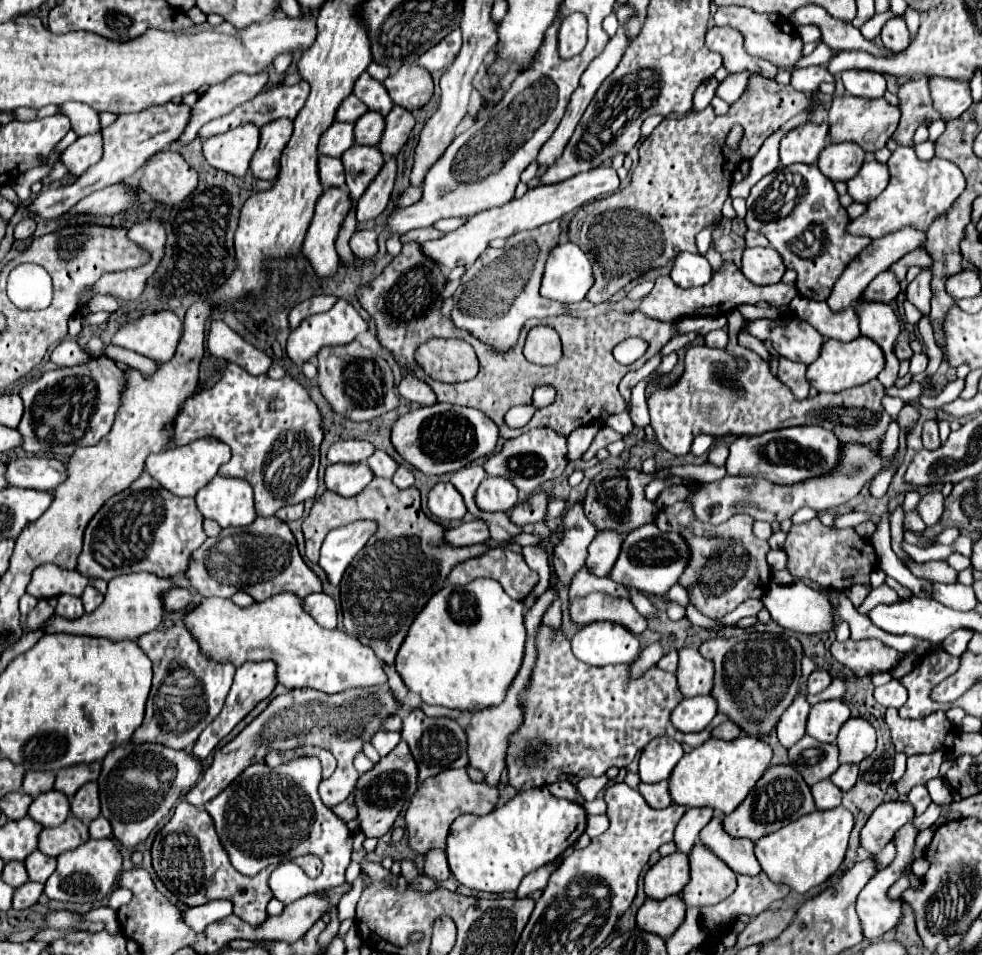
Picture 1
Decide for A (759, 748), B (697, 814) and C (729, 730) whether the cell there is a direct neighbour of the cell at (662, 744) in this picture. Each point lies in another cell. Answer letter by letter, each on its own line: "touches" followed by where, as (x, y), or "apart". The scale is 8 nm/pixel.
A: touches (675, 766)
B: apart
C: apart

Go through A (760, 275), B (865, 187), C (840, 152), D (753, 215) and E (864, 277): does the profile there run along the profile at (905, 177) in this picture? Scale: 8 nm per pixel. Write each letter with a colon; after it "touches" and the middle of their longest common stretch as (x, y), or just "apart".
A: apart
B: touches (885, 186)
C: apart
D: touches (856, 235)
E: touches (900, 229)

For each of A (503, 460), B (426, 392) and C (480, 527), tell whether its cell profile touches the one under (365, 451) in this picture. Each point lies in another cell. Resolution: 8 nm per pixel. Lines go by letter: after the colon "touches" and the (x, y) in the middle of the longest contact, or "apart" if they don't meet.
A: apart
B: apart
C: apart

